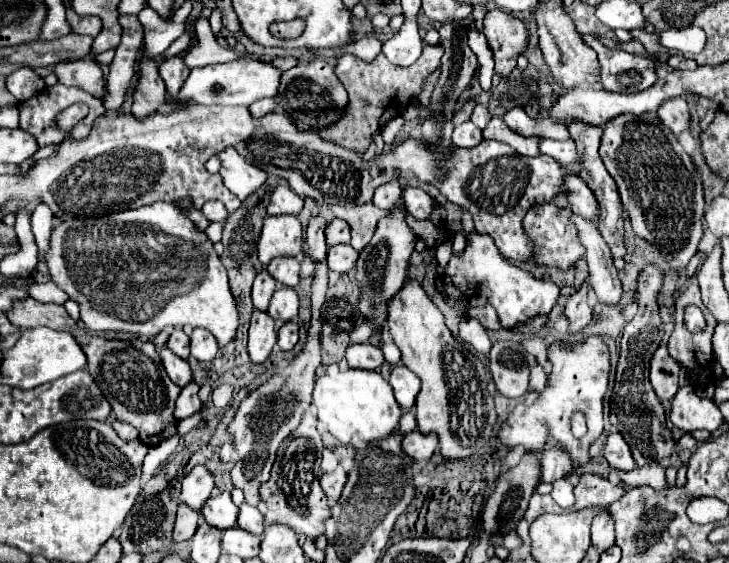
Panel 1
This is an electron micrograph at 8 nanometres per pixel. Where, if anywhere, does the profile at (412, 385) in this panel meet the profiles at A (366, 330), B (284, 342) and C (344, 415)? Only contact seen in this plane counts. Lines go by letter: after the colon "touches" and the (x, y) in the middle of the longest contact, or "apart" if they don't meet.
A: apart
B: apart
C: touches (395, 396)

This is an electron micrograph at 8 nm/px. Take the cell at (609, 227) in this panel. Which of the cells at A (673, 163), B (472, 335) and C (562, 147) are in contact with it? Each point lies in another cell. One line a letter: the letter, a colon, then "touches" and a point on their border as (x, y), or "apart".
A: touches (609, 173)
B: apart
C: touches (576, 152)

